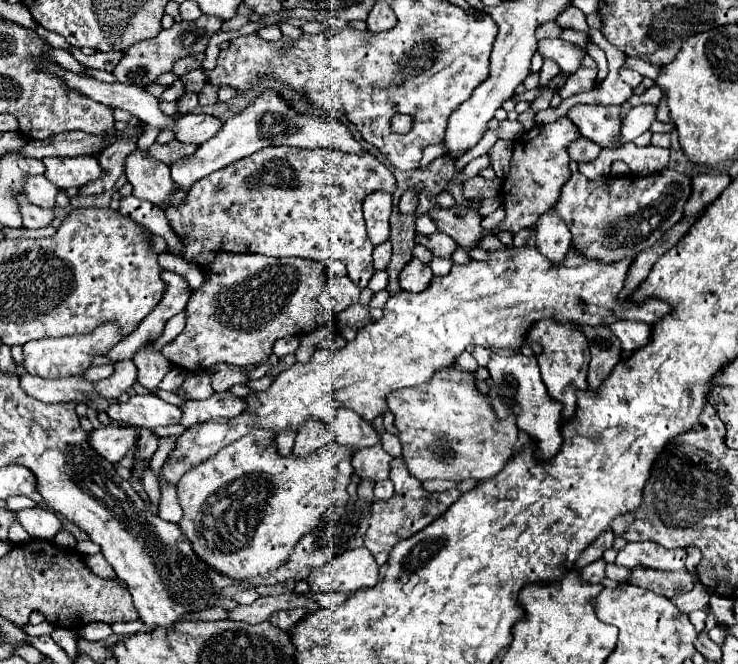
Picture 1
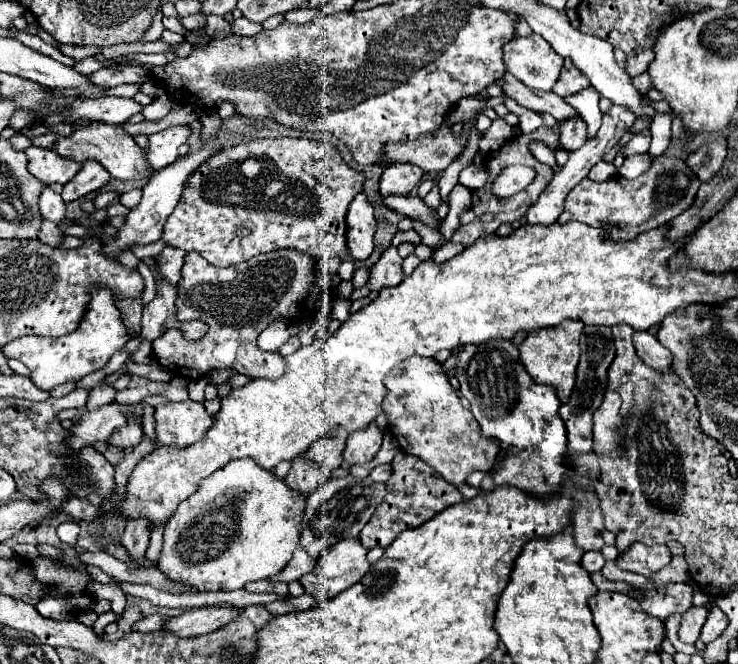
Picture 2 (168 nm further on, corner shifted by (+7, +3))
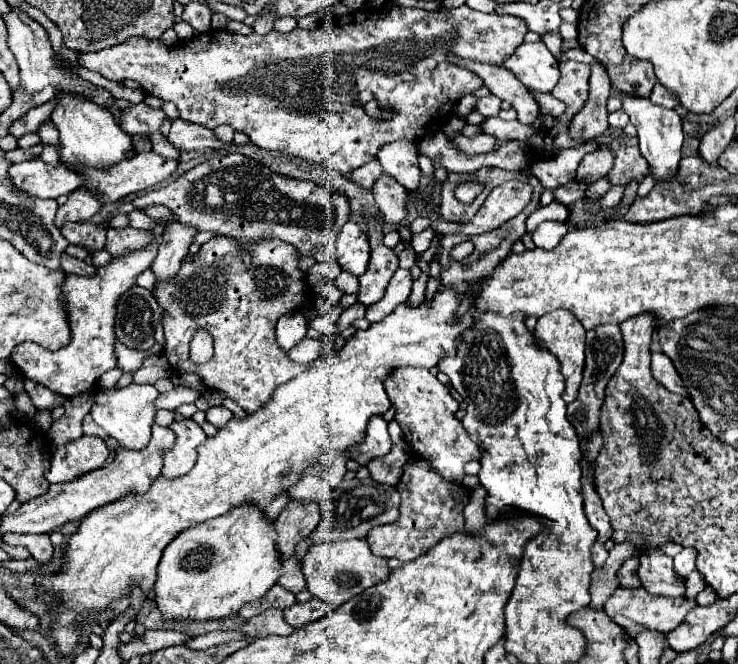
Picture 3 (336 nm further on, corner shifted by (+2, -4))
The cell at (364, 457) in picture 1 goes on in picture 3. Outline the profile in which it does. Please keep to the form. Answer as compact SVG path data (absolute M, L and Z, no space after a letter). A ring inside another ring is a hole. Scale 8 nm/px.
M372 419L368 423L368 435L364 437L364 443L358 443L356 447L348 449L348 457L356 461L358 465L368 465L372 459L384 457L392 449L390 433L388 433L388 423L380 419Z

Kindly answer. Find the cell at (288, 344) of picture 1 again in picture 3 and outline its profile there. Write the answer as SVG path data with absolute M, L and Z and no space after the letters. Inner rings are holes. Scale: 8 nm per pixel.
M304 337L296 347L292 347L288 351L288 357L294 363L310 363L310 361L314 361L320 355L320 349L322 349L322 343L318 339Z

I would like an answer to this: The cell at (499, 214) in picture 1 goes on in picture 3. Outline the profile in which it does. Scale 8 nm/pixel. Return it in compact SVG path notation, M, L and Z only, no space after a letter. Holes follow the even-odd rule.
M510 179L504 185L492 189L492 193L486 197L484 205L480 207L480 211L470 223L453 223L440 219L436 223L436 229L440 233L478 235L496 229L504 221L516 217L530 203L530 199L532 199L532 185L518 179Z

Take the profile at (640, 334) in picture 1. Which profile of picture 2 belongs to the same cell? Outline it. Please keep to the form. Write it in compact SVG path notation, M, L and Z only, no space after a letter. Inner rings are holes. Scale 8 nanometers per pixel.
M635 332L633 336L633 344L637 348L639 358L649 364L655 370L665 370L671 366L671 352L659 344L659 340L655 336L651 336L649 332Z

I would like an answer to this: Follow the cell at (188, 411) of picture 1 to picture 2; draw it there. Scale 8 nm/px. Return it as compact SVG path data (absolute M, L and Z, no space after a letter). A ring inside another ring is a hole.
M171 402L157 406L155 410L155 442L157 446L187 448L199 442L207 428L211 426L211 416L201 402Z

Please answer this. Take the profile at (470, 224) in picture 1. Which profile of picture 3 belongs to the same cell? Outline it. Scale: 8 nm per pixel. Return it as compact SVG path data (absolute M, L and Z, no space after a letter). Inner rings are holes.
M382 173L382 177L374 183L374 199L384 223L398 225L406 217L408 191L392 177Z

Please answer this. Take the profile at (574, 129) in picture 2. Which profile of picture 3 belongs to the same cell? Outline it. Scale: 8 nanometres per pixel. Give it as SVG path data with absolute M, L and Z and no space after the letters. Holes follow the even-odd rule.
M592 65L590 75L590 95L584 103L582 111L574 115L572 123L568 123L568 135L576 143L592 141L600 135L604 135L604 115L606 101L610 97L610 79L602 65Z

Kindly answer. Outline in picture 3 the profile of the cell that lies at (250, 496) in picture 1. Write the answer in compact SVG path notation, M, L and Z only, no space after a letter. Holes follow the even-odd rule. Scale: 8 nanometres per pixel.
M240 503L232 511L208 519L196 527L184 529L168 547L158 565L158 579L154 585L156 605L164 619L220 619L238 613L244 603L262 597L282 575L282 559L276 545L274 521L256 503Z

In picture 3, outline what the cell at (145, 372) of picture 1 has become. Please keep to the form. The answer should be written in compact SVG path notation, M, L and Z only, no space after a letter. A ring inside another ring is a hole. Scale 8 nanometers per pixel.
M178 221L170 223L168 233L164 233L164 243L160 245L158 257L154 259L154 263L150 267L154 271L158 283L166 283L176 277L180 263L188 255L188 247L190 247L194 235L196 235L196 231L192 231L190 227L180 227Z

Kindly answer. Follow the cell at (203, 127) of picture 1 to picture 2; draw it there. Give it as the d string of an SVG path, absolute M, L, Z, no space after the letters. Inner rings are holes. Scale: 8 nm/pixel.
M175 126L175 128L167 128L163 132L151 134L149 136L149 148L145 152L147 164L153 172L173 164L177 160L177 148L187 142L191 130L189 126Z

